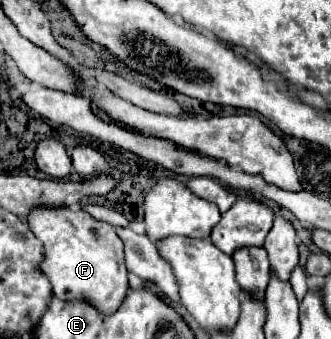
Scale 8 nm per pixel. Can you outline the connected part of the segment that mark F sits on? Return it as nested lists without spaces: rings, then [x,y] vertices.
[[[65,207],[33,209],[27,223],[45,247],[43,271],[53,283],[55,297],[63,301],[87,297],[87,303],[101,315],[111,315],[119,309],[129,289],[129,277],[123,261],[123,241],[119,241],[113,225],[97,221],[87,211],[71,211]]]

